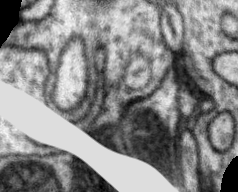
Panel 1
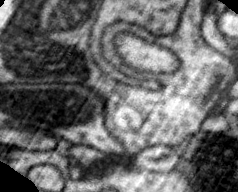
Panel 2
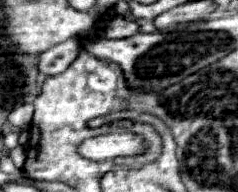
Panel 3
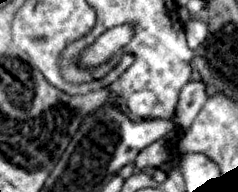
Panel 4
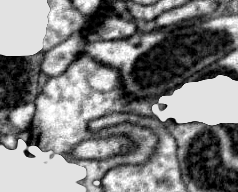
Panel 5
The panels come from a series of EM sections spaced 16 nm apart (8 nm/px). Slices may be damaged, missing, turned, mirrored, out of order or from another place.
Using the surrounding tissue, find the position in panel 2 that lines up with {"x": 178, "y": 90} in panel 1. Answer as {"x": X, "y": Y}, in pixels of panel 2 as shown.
{"x": 99, "y": 151}

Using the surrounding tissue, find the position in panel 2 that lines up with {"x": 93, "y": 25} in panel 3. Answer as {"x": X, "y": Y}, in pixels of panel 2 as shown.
{"x": 109, "y": 171}

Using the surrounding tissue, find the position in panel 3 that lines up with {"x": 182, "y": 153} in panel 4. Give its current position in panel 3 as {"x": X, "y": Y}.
{"x": 90, "y": 16}

